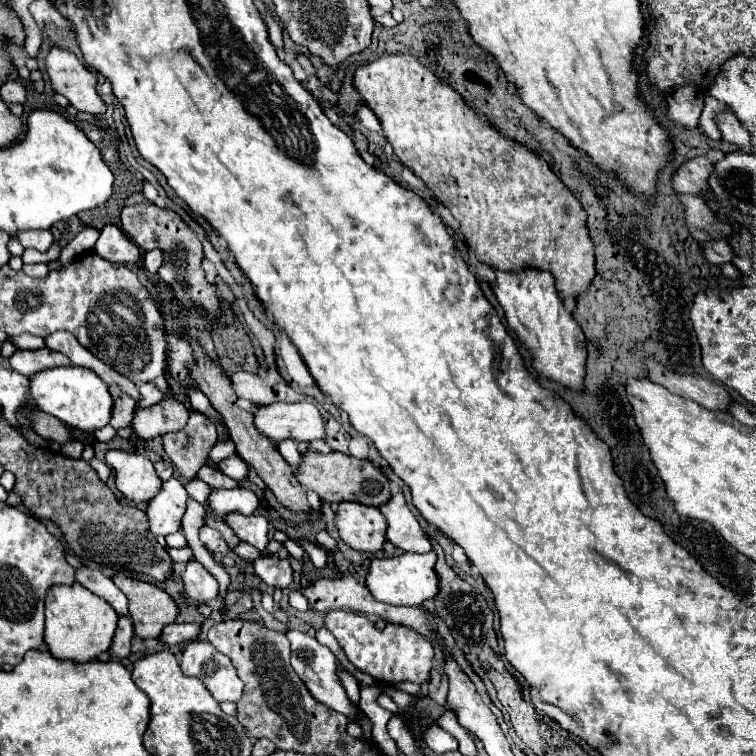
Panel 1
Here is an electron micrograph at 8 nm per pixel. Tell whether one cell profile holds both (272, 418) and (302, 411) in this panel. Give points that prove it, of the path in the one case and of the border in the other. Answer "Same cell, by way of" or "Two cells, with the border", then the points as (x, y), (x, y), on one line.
Same cell, by way of (278, 422)

